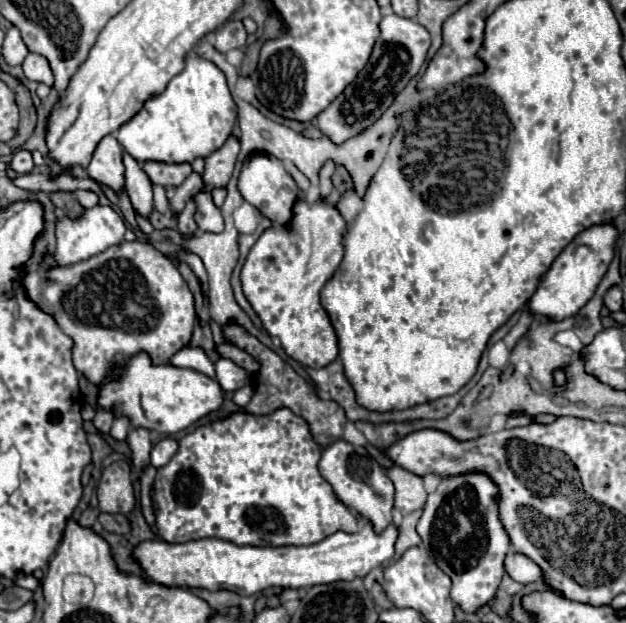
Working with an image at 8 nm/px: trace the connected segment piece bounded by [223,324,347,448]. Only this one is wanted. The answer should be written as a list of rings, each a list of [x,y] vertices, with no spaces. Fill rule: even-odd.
[[[227,326],[225,330],[225,336],[239,348],[243,348],[245,352],[249,352],[253,358],[257,358],[261,362],[261,370],[259,374],[255,376],[255,396],[253,400],[245,406],[245,410],[249,414],[259,414],[259,416],[267,416],[267,414],[273,414],[275,410],[279,408],[289,408],[293,414],[301,416],[307,424],[309,424],[309,432],[313,436],[313,440],[325,448],[327,444],[331,444],[333,440],[339,440],[343,438],[343,428],[347,424],[347,416],[343,412],[343,408],[333,402],[333,400],[321,400],[319,398],[319,392],[309,386],[301,376],[297,376],[297,372],[287,364],[283,362],[273,350],[269,350],[267,346],[263,346],[257,338],[253,338],[251,334],[247,334],[245,328],[241,326]]]

